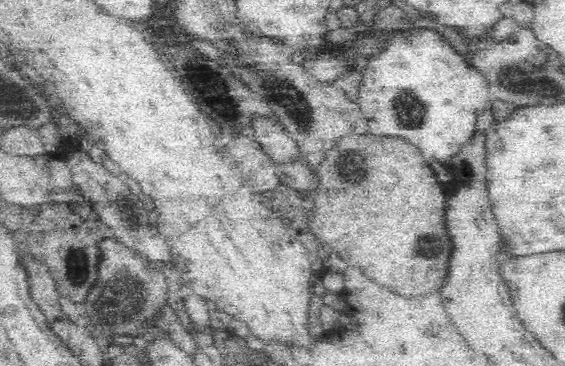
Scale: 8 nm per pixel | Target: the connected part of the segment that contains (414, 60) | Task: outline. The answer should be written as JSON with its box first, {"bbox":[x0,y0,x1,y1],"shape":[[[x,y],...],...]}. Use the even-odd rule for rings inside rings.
{"bbox":[357,28,489,165],"shape":[[[427,28],[417,30],[413,38],[397,34],[385,52],[367,59],[357,102],[369,133],[377,136],[385,136],[387,132],[389,135],[401,134],[419,146],[427,162],[447,165],[450,158],[473,136],[477,116],[489,102],[489,84],[477,70],[469,68],[467,62],[443,38]],[[393,110],[397,110],[398,114],[393,114]],[[417,110],[422,115],[425,113],[421,126],[421,115],[417,118],[413,114]]]}

